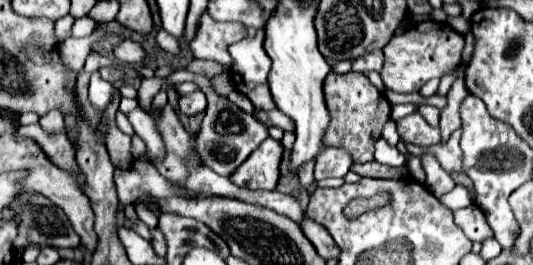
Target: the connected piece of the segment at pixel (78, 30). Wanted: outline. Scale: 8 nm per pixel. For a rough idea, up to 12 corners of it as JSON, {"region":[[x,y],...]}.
{"region":[[81,17],[75,21],[71,35],[87,37],[95,29],[91,17]]}

